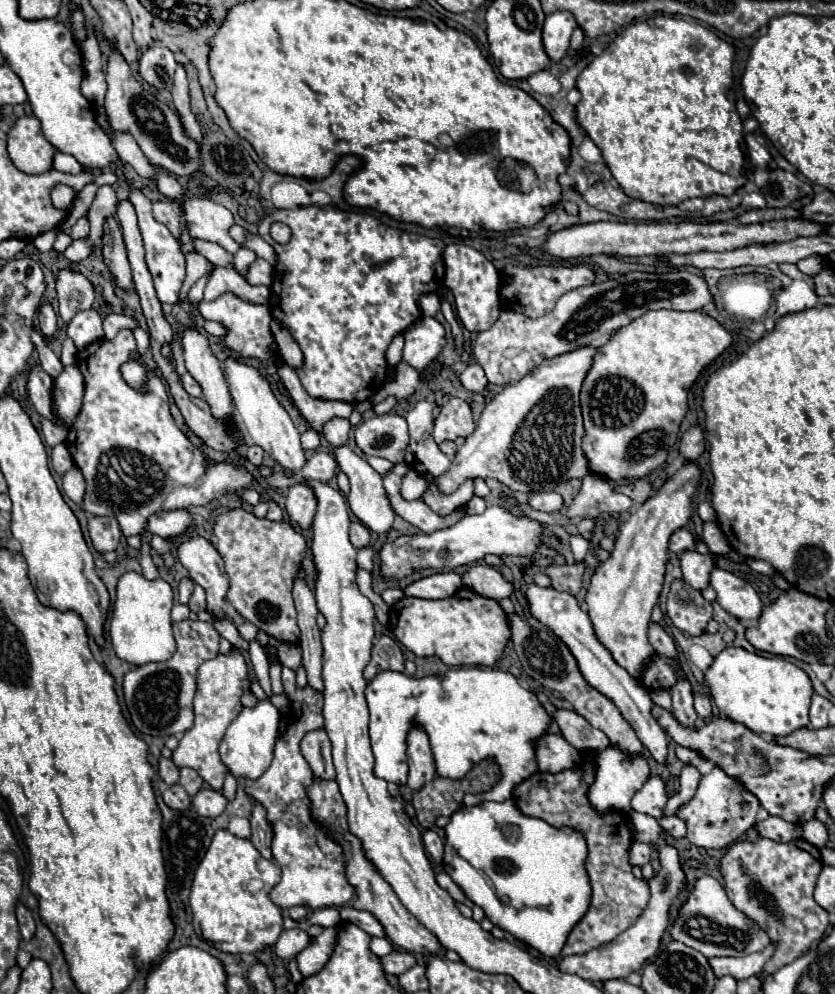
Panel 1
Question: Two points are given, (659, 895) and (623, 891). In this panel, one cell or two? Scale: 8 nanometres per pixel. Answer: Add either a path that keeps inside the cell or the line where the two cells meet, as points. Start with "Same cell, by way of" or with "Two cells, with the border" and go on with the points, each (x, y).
Two cells, with the border (575, 955), (587, 953), (592, 949), (597, 949), (600, 945), (610, 943), (620, 933), (628, 929), (648, 904), (650, 896), (648, 882)

